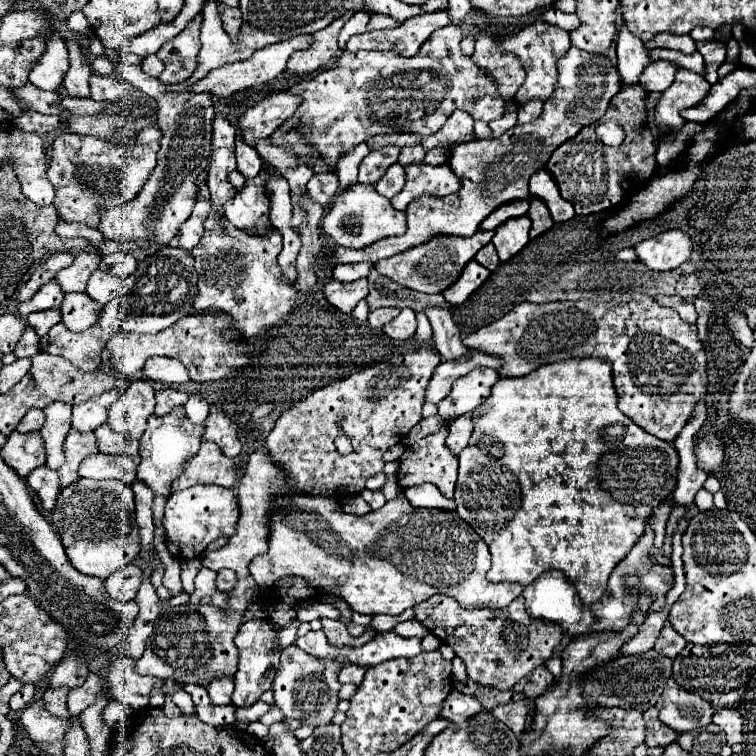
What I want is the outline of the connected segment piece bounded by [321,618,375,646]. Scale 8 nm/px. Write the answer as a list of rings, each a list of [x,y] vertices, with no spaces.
[[[321,618],[321,622],[323,622],[323,632],[325,632],[325,636],[329,638],[329,642],[333,646],[363,646],[365,642],[369,642],[375,636],[373,630],[367,630],[363,636],[355,638],[355,636],[351,636],[347,632],[347,626],[343,622],[339,622],[339,620]]]

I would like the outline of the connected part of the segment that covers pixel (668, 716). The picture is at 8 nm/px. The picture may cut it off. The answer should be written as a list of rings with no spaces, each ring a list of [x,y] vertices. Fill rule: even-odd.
[[[673,678],[667,682],[665,694],[661,694],[657,710],[659,720],[673,728],[677,734],[691,732],[711,724],[711,716],[715,712],[707,700],[695,694],[687,694]]]

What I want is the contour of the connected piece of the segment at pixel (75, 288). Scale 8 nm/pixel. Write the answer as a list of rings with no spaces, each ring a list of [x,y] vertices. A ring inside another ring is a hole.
[[[79,252],[73,260],[71,266],[59,270],[55,280],[61,284],[63,292],[85,292],[89,276],[99,268],[101,254],[91,254],[91,252]]]

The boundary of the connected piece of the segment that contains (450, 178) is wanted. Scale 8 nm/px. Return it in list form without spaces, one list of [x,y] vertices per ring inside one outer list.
[[[415,162],[405,166],[405,174],[407,178],[403,190],[391,200],[391,204],[403,212],[413,200],[421,198],[423,194],[433,198],[443,198],[461,188],[459,178],[453,174],[447,162],[439,166],[427,166],[423,162]]]

